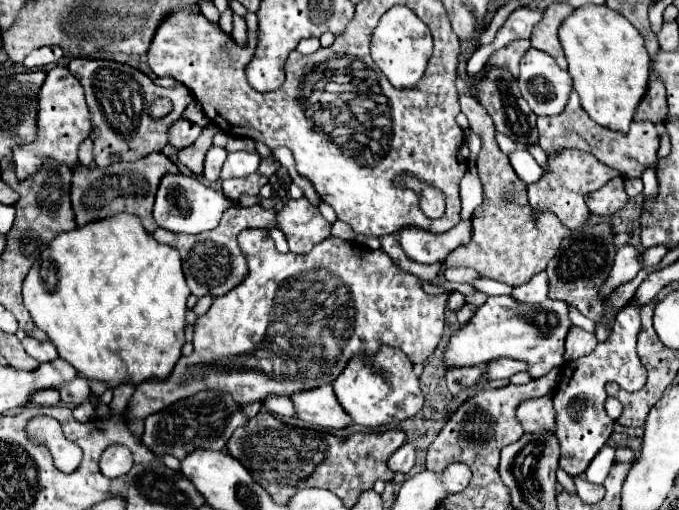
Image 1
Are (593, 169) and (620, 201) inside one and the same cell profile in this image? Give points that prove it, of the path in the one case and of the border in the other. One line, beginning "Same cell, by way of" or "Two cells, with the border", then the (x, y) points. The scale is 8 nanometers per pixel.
Two cells, with the border (592, 216), (590, 209), (586, 206), (585, 197), (590, 192), (602, 188), (612, 178), (621, 177)

